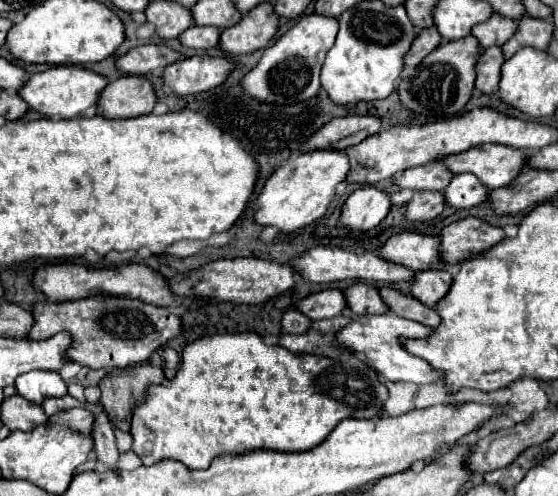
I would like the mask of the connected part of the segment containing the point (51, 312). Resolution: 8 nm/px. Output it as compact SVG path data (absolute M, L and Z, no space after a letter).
M92 296L82 300L66 300L66 302L36 302L32 306L34 326L28 338L44 340L54 336L56 332L70 332L74 338L68 356L72 362L84 364L88 368L128 368L134 364L142 364L150 358L152 352L166 346L168 340L182 336L182 318L168 312L166 308L158 308L132 298L114 298L114 296Z

